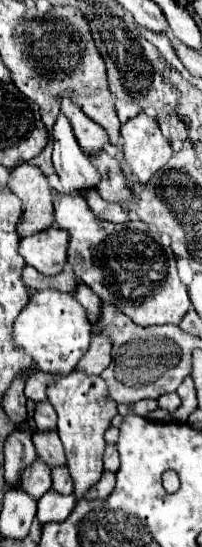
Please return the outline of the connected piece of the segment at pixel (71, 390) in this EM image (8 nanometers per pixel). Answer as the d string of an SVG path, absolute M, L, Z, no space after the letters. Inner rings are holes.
M74 371L70 377L60 377L54 385L50 385L48 401L58 413L58 435L64 445L66 467L74 481L74 495L76 499L82 499L102 475L102 451L106 447L104 431L116 415L116 401L106 397L106 383L100 377L86 377L80 371Z

